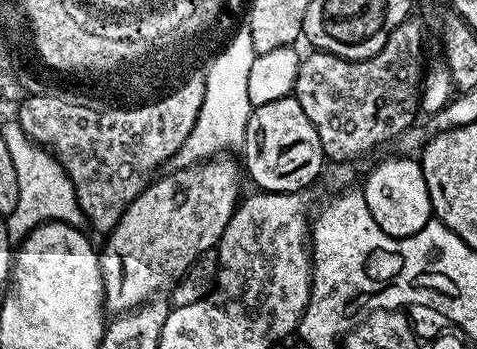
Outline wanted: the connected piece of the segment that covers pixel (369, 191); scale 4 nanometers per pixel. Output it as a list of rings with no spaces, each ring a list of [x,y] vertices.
[[[417,158],[386,159],[378,163],[370,171],[366,179],[364,194],[368,201],[368,209],[380,225],[382,234],[392,239],[403,239],[424,229],[426,223],[431,222],[430,198],[428,185],[424,181],[422,164]]]

